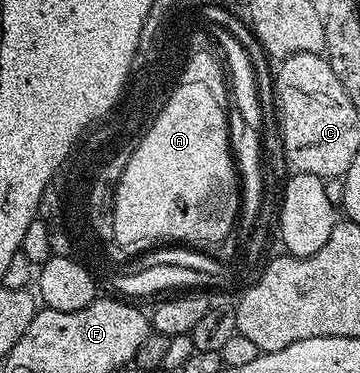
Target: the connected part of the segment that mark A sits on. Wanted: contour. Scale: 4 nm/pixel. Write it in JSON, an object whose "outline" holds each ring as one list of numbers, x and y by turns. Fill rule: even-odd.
{"outline":[[198,55,194,61,190,62,187,74,182,74,177,78,177,82,171,90,171,95,167,103,159,111,159,115,152,121,151,126,142,135,139,144,125,169,121,173,119,183,115,186,115,208,113,209,113,240,114,246,135,247,138,243,151,245,154,239,165,239,161,241,178,241,183,245,203,245,199,243,219,243,222,239,227,239,231,235,231,230,235,231,240,213,240,177,237,174,236,162,232,154,232,136,227,135,227,105,229,109,229,87,225,82,224,69,216,68,216,61,208,58,208,55]]}

